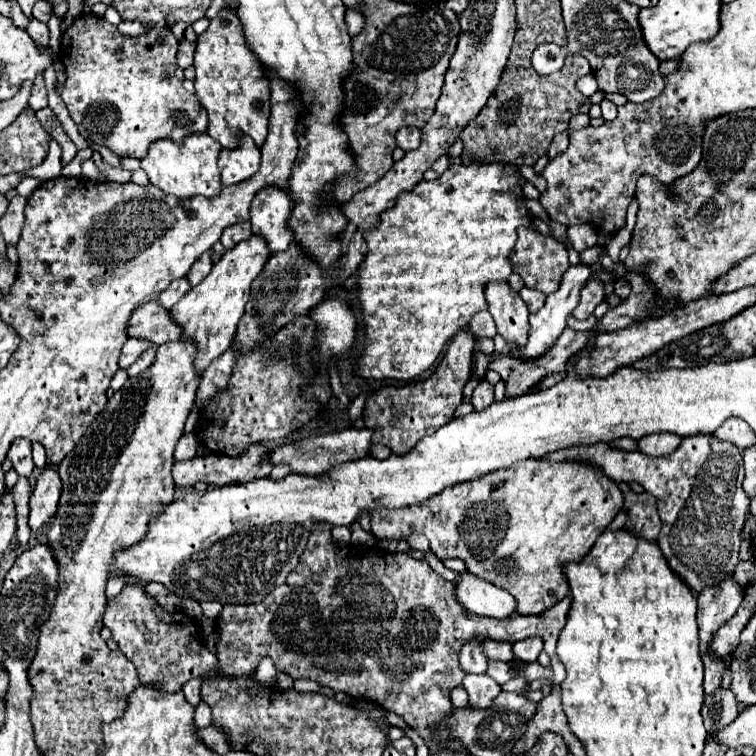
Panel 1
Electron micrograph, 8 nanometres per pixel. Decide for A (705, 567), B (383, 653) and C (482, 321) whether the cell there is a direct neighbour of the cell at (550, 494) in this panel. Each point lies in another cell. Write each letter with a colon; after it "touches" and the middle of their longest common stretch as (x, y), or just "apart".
A: touches (585, 463)
B: touches (543, 610)
C: apart

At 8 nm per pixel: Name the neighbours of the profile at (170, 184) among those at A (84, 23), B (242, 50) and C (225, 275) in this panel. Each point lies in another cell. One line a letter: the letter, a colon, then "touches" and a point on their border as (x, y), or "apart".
A: touches (172, 140)
B: touches (214, 139)
C: apart

